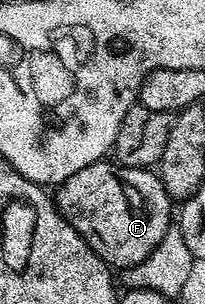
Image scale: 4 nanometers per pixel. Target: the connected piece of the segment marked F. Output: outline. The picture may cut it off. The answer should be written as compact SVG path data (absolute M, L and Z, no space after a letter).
M110 160L93 162L88 164L88 168L80 168L76 176L68 176L68 180L64 180L57 187L56 205L58 211L70 221L70 226L76 228L76 232L80 232L80 236L88 244L88 248L92 248L92 252L101 256L107 266L111 268L119 266L119 271L125 272L131 266L144 261L172 229L172 210L170 214L172 199L161 177L155 171L153 174L153 169L111 162Z

